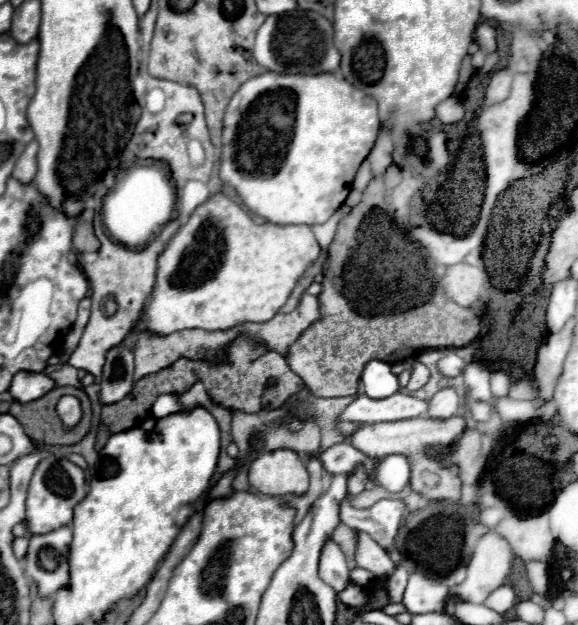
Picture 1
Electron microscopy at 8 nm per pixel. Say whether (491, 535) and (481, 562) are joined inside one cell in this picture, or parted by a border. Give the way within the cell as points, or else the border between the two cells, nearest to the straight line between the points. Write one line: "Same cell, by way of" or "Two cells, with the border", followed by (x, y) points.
Same cell, by way of (485, 549)

